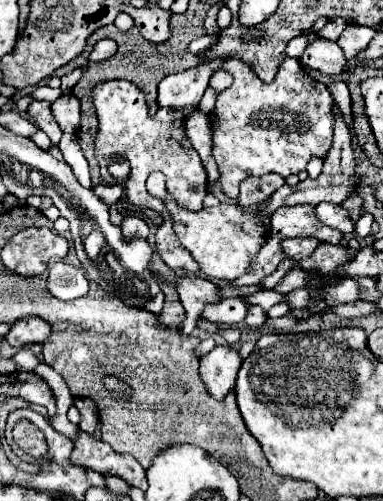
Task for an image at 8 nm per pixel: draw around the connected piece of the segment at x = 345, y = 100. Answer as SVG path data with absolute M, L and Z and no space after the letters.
M341 77L333 79L333 83L329 85L329 91L331 91L335 103L339 105L339 109L343 113L347 125L351 125L351 121L353 121L353 117L351 117L351 97L349 97L349 89L347 89L345 81Z

